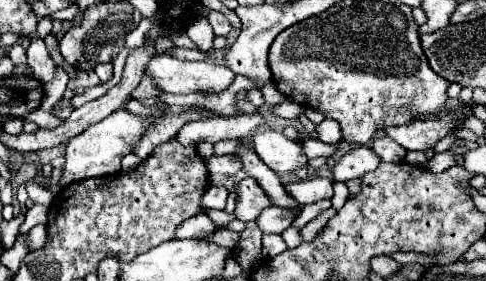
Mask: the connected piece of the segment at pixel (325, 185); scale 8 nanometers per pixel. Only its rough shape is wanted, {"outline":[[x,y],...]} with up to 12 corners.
{"outline":[[307,178],[285,184],[299,204],[333,196],[331,178]]}

